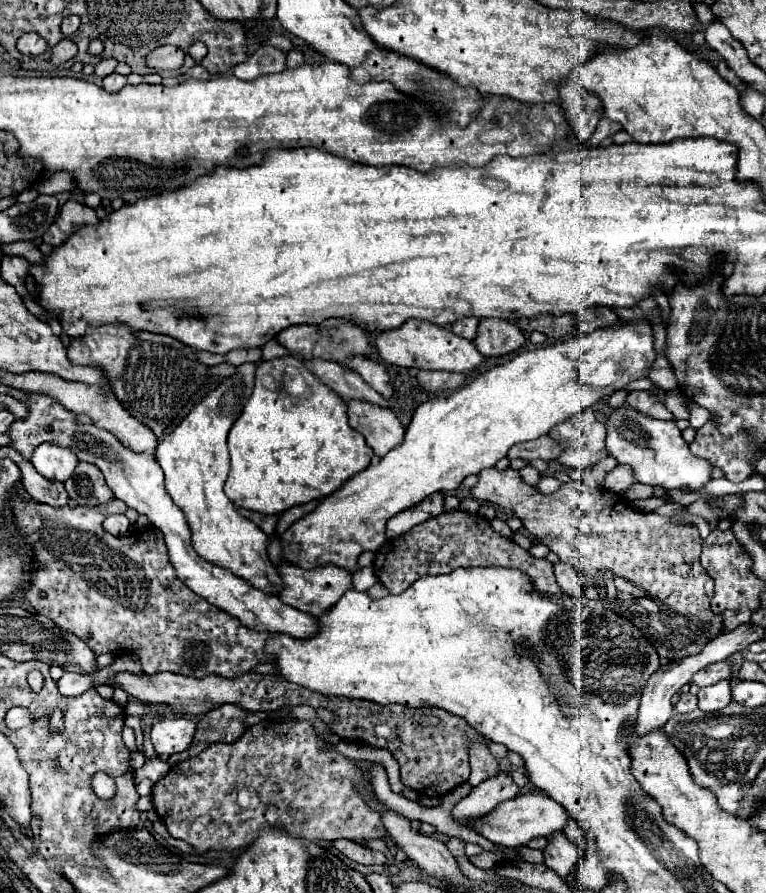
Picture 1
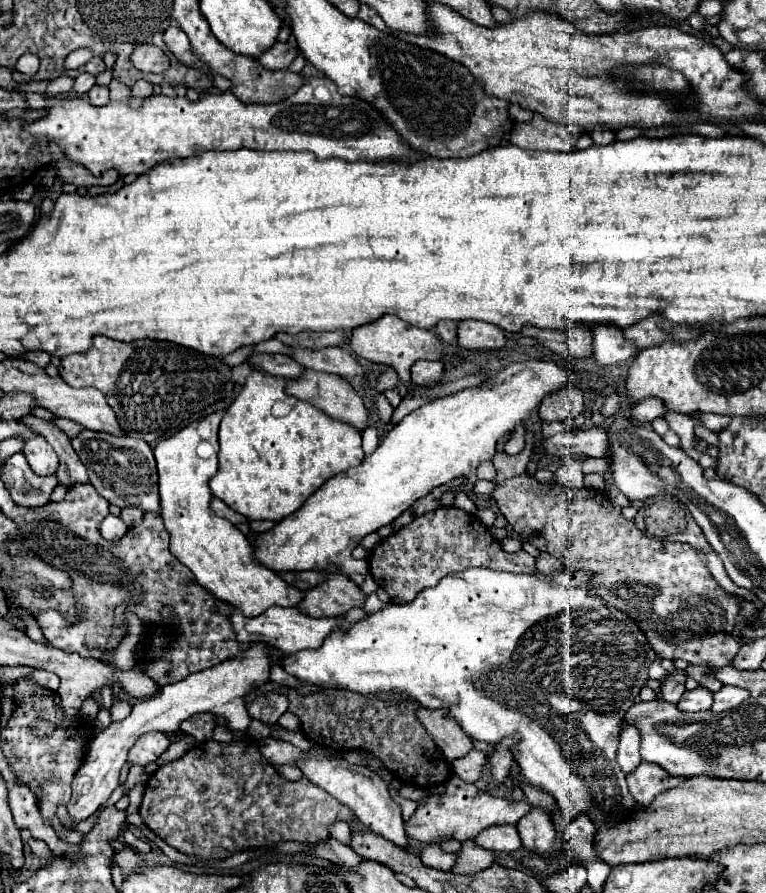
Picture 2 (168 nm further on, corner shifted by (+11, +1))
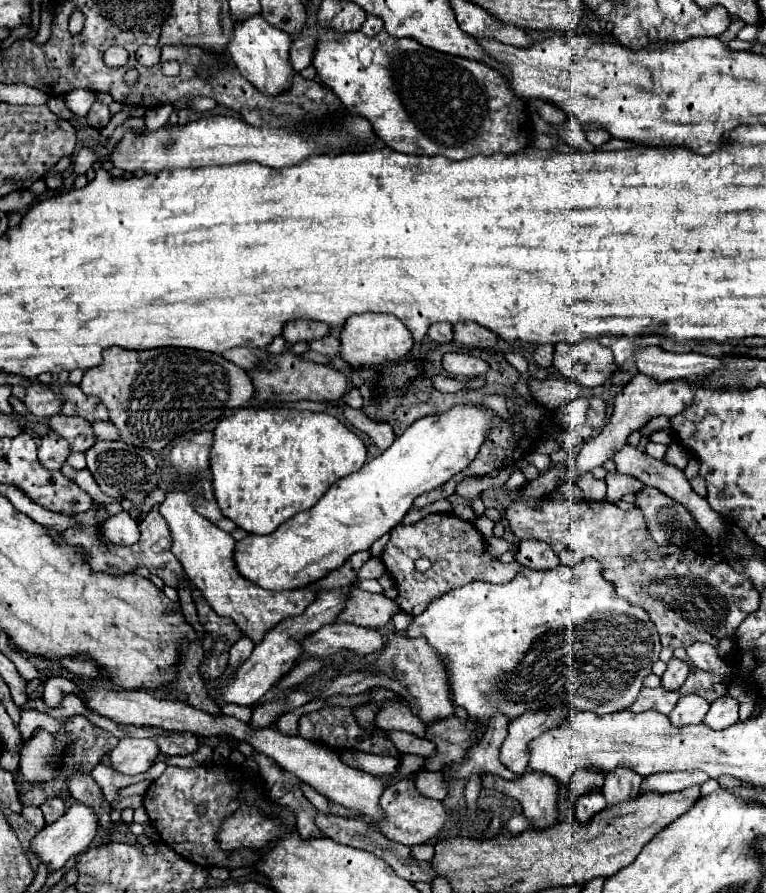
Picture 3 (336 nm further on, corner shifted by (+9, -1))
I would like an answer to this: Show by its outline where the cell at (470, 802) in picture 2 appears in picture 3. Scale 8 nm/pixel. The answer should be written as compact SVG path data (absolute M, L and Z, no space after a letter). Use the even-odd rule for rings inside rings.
M402 779L402 781L390 785L382 793L380 805L384 807L386 819L380 821L380 823L374 823L374 827L378 827L388 839L392 839L396 843L402 843L402 845L408 845L408 847L422 845L422 843L428 843L428 841L436 839L438 833L442 831L442 827L446 825L448 815L450 815L450 811L446 809L446 805L442 801L430 799L430 797L422 797L416 791L412 779Z

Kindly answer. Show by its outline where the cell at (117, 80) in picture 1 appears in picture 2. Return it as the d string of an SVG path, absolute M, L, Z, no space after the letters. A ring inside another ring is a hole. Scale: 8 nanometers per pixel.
M94 85L90 91L88 91L88 101L96 107L104 107L108 105L108 87L102 87L102 85Z

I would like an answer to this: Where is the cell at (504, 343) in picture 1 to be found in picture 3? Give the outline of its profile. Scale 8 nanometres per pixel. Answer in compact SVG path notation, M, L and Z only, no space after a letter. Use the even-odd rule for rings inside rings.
M456 323L454 325L454 341L468 345L468 347L478 347L478 349L490 349L496 345L498 335L488 331L486 327L478 323Z

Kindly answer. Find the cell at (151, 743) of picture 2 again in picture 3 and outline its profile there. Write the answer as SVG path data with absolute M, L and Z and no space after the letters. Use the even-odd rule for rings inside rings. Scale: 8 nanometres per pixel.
M124 737L112 751L112 765L116 771L126 775L146 773L160 755L160 747L154 739L132 739Z

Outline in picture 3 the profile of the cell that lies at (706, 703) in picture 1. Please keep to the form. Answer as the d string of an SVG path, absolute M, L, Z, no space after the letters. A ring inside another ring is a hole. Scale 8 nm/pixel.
M682 695L680 703L672 709L668 715L674 725L688 725L688 723L700 723L704 715L708 713L710 703L704 701L700 695Z

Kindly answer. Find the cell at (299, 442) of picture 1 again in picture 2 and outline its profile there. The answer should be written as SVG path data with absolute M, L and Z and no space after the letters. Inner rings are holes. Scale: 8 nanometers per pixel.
M252 373L220 423L218 473L210 479L210 489L250 521L280 521L292 515L322 483L364 459L362 433L356 427L286 395L284 387L286 379Z

